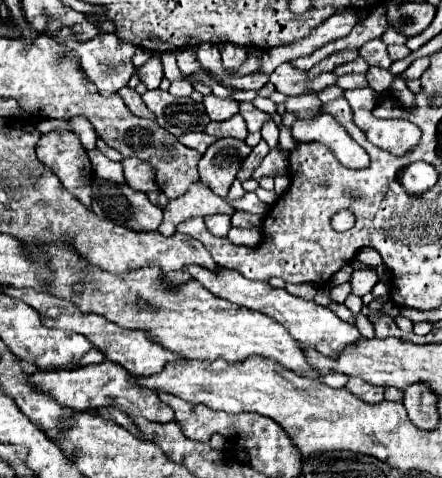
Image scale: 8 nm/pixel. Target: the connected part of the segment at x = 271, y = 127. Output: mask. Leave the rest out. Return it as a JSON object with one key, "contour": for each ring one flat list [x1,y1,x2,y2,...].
{"contour":[[274,120,264,122,264,126,262,126,262,138,266,140,266,144,270,148,276,148,278,146,278,126,274,124]]}

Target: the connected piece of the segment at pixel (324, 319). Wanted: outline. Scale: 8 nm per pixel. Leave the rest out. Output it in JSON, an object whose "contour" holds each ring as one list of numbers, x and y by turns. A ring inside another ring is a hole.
{"contour":[[190,264,190,268,186,268,186,272,192,274,194,280,198,280,206,290,210,290,214,296,224,298,240,308,248,308,248,310,256,310,262,312,270,318,274,318,278,324,282,324,290,336,294,336,298,342,310,344,314,346,320,354,324,356,338,356,348,344,356,342,360,332,356,326,340,320,332,310,318,306,314,302,296,298,292,294,288,294,284,288,272,288,268,282,260,282,260,280,246,280,242,274,234,272,234,270,224,270,220,268,218,272,210,272,206,268,198,268,194,264]]}

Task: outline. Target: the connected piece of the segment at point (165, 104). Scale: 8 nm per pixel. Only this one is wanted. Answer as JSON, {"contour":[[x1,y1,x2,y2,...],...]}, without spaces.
{"contour":[[146,90,142,100,156,114,156,122,172,132,174,136,182,136,188,132,204,132,210,118,206,116,206,108,202,102,194,102,192,98,178,98,170,92]]}

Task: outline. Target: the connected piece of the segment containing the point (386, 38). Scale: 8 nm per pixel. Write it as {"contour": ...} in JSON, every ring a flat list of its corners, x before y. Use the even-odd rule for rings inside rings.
{"contour":[[388,28,384,34,382,34,382,42,384,44,406,44,406,36,402,36,402,32,398,32,396,28]]}

